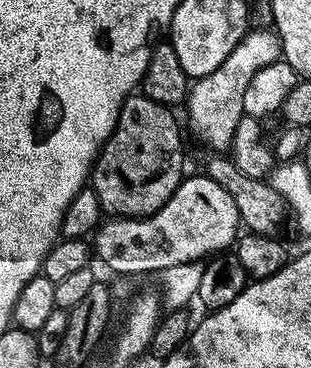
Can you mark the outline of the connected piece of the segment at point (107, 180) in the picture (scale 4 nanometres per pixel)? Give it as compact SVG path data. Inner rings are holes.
M131 95L123 103L117 126L112 135L105 140L105 146L97 155L91 170L91 188L101 201L101 208L110 218L114 217L149 217L171 195L183 180L181 173L181 129L173 118L174 110L168 105L160 105L142 95Z

